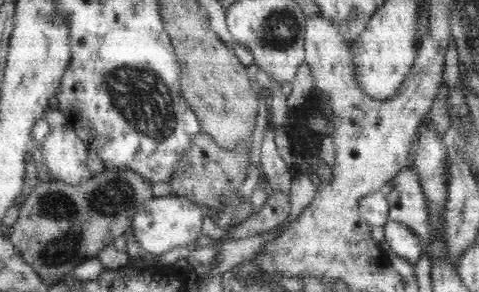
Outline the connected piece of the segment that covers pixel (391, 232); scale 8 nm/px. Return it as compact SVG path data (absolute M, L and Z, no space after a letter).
M389 220L384 227L385 241L389 243L390 248L404 257L411 264L415 264L421 253L423 253L423 248L421 248L421 240L417 238L415 232L407 225Z

